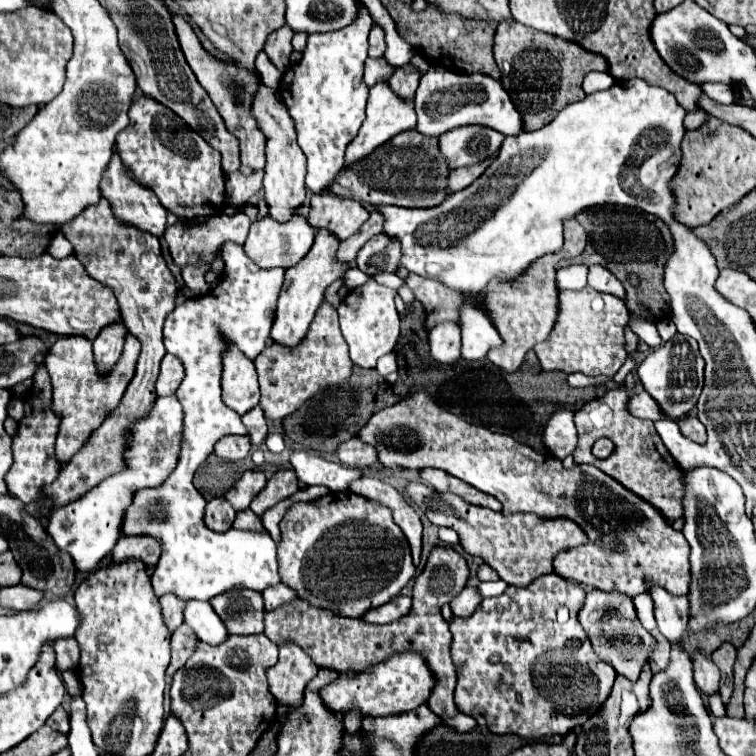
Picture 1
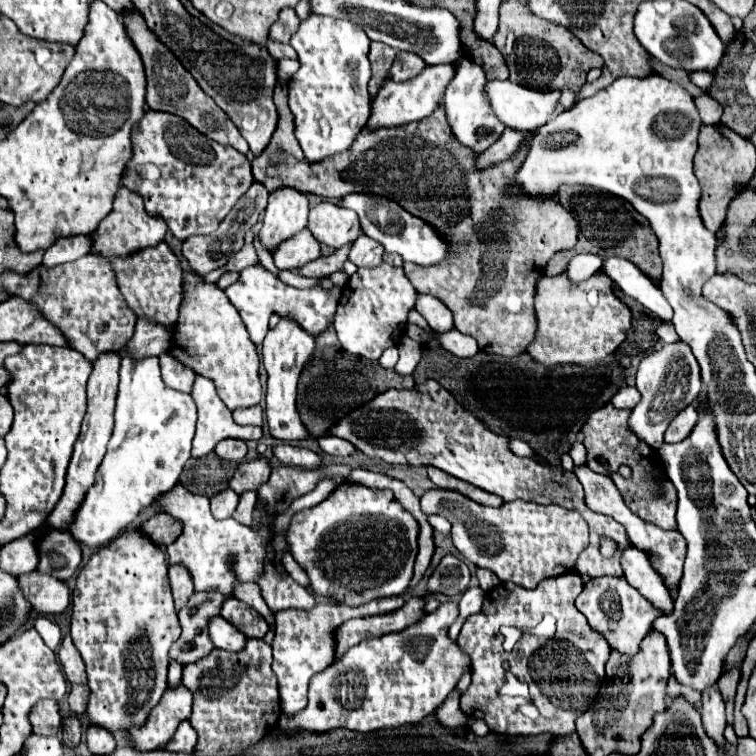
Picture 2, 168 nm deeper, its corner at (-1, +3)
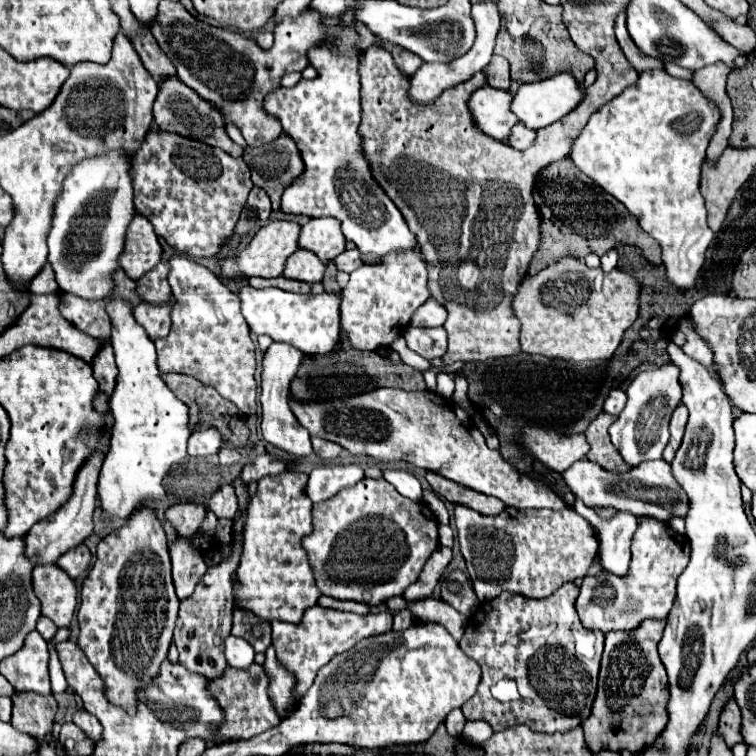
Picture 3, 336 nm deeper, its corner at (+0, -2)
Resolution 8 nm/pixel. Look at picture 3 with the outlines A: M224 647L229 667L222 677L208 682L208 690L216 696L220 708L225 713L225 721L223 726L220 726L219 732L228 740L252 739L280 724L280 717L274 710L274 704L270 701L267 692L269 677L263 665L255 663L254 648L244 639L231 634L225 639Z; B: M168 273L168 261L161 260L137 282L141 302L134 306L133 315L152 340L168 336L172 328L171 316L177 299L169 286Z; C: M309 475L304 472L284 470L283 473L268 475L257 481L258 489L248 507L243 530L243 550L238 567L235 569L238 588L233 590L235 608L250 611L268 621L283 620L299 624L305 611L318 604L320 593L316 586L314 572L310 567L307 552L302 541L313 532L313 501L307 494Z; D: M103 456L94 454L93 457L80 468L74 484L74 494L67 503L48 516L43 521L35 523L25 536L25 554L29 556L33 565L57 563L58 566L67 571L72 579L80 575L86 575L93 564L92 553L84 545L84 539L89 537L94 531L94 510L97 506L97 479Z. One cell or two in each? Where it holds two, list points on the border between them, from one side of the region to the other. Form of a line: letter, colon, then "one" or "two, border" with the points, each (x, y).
A: two, border (254, 663), (242, 669), (229, 667)
B: two, border (172, 296), (170, 295), (162, 303), (149, 302), (146, 299), (141, 300)
C: one
D: two, border (83, 542), (70, 548), (55, 562)

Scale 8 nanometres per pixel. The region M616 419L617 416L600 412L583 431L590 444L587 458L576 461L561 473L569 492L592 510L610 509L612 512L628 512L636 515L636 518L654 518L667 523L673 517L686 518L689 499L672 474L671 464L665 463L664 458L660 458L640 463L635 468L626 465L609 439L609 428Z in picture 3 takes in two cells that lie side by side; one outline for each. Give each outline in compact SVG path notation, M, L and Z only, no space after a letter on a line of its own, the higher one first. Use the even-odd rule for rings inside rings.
M600 412L588 427L583 431L586 440L590 444L587 458L593 463L597 463L600 467L608 471L616 473L625 473L630 469L626 465L620 453L613 447L609 439L609 428L616 421L617 416L610 415L606 412Z
M584 458L561 474L569 492L592 510L628 512L636 515L636 518L654 518L667 523L673 517L686 518L688 514L688 496L672 474L671 464L665 463L664 458L640 463L638 467L630 468L625 473L608 471Z

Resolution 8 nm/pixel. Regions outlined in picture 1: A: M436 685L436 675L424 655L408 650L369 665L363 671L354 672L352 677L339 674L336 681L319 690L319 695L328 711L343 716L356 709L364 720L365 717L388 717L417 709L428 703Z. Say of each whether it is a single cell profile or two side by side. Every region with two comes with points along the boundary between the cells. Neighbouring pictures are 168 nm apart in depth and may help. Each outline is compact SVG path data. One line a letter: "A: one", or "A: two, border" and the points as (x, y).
A: one

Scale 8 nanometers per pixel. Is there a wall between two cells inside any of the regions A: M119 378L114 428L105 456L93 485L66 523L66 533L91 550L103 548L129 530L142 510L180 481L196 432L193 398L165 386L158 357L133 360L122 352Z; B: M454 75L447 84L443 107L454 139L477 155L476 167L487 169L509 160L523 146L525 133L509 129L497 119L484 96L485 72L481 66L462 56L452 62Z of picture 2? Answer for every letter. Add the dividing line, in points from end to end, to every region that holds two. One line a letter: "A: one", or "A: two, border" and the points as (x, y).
A: one
B: two, border (506, 127), (489, 147), (477, 155)

